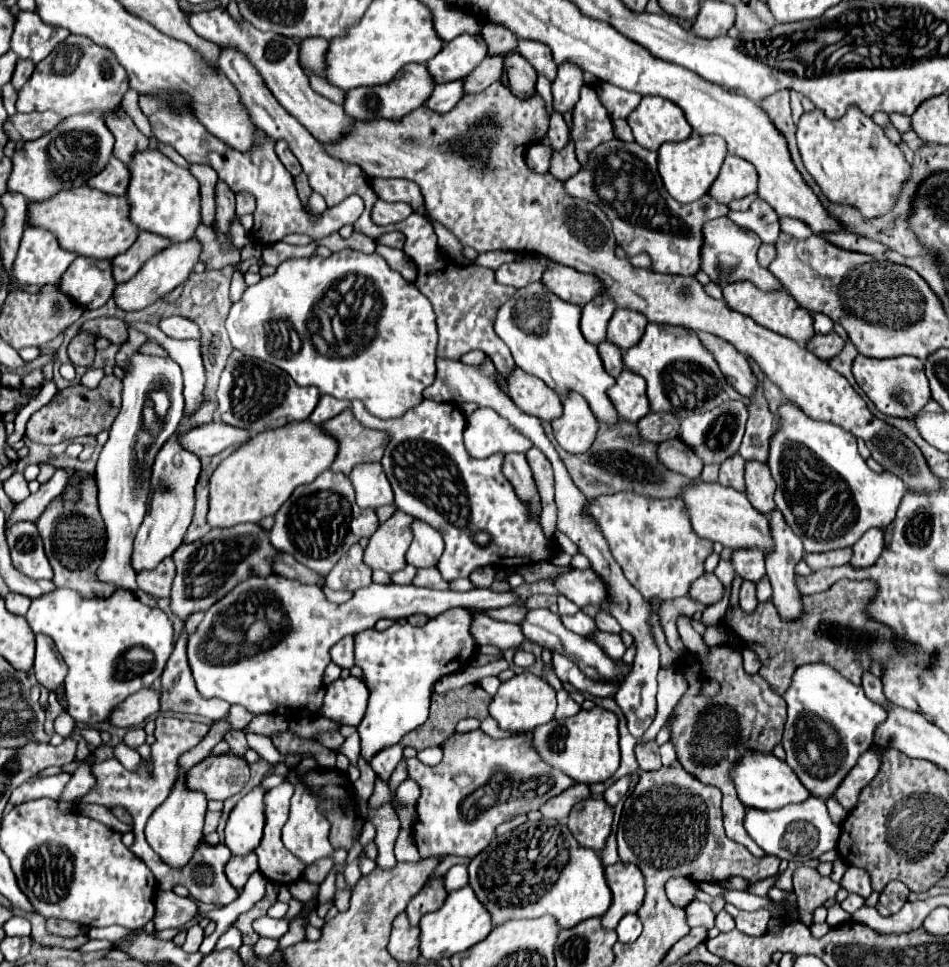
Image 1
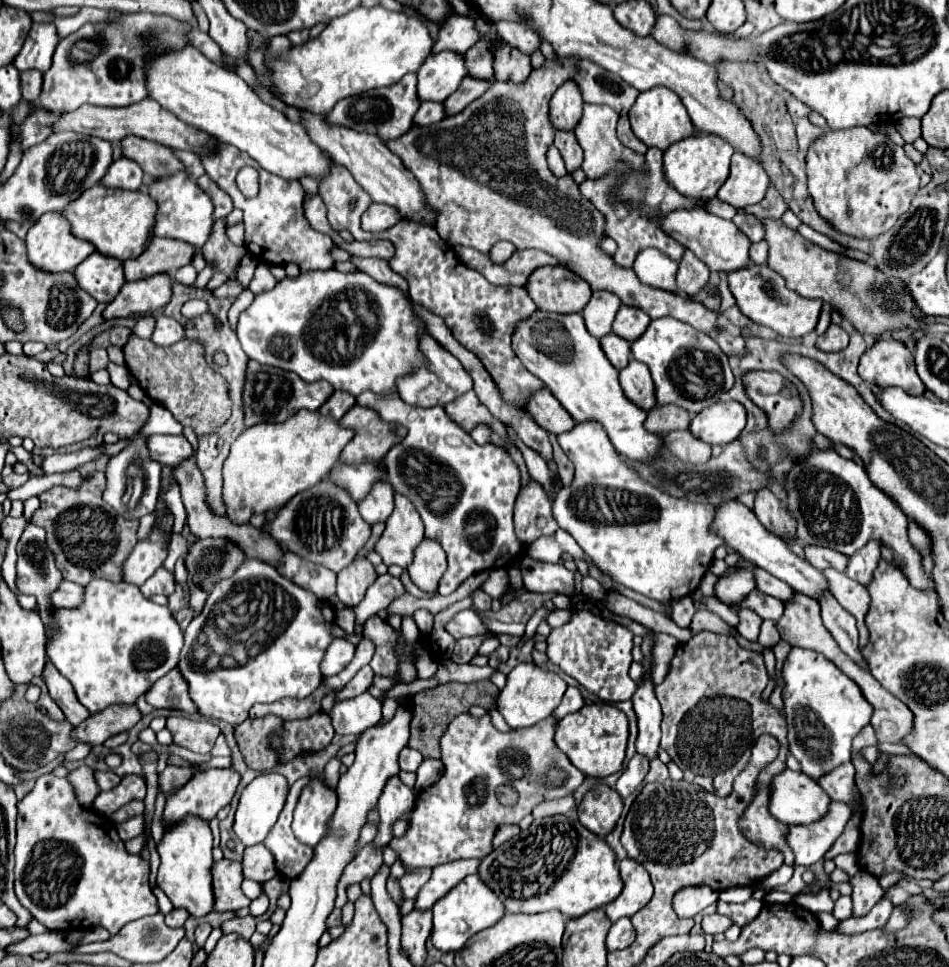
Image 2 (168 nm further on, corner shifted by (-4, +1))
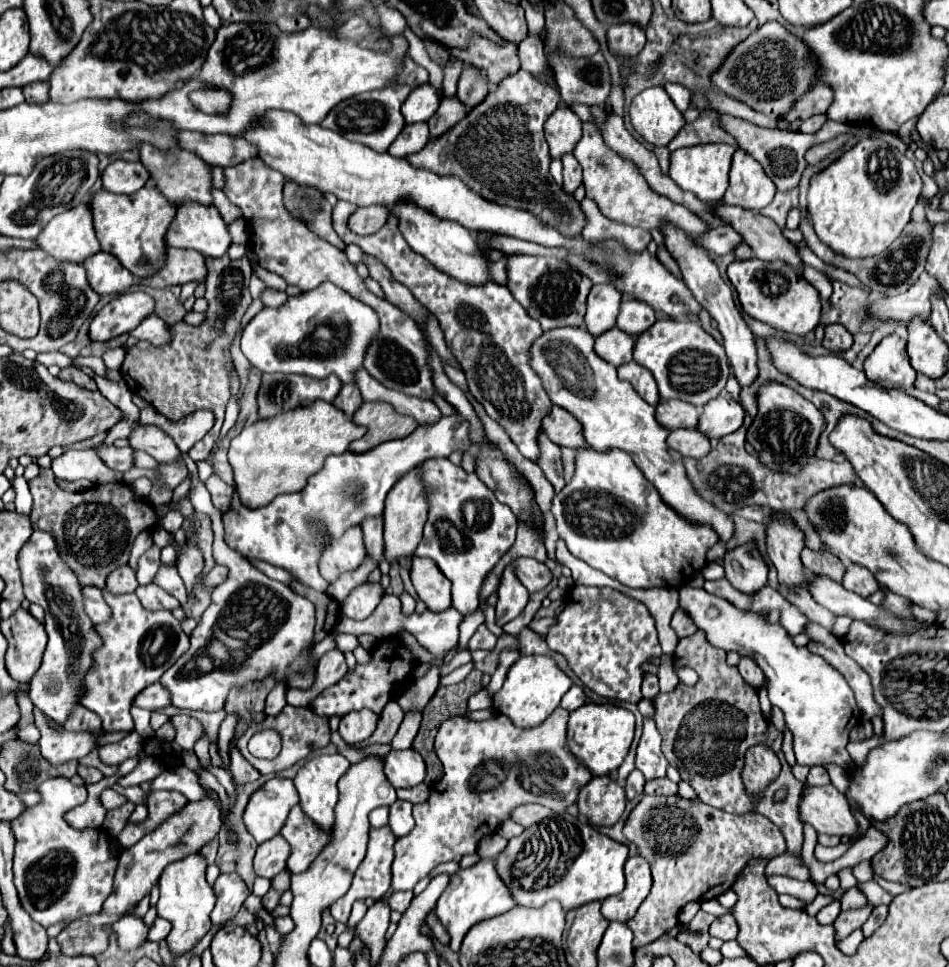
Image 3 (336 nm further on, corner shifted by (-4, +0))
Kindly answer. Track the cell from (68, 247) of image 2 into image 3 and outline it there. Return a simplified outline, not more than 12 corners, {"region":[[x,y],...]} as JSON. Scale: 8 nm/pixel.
{"region":[[89,204],[55,216],[37,244],[59,260],[83,262],[101,246]]}

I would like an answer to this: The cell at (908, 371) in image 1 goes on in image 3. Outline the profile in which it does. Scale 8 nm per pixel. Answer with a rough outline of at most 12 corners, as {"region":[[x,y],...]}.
{"region":[[885,336],[865,374],[885,388],[913,388],[905,340]]}

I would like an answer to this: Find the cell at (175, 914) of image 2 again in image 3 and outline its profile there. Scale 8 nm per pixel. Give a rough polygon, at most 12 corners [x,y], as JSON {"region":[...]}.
{"region":[[155,918],[147,932],[149,942],[167,938],[171,924],[163,918]]}

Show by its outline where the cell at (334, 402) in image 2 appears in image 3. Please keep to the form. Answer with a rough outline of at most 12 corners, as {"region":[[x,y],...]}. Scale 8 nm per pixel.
{"region":[[343,384],[333,404],[353,416],[363,404],[357,384]]}

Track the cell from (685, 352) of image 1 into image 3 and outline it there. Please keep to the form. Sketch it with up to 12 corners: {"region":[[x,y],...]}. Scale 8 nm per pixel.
{"region":[[659,318],[635,340],[661,400],[697,408],[731,374],[699,322]]}

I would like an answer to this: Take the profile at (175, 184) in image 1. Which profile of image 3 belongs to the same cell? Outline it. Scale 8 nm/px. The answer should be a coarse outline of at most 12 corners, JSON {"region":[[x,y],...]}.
{"region":[[179,208],[167,246],[223,256],[231,234],[217,208]]}

